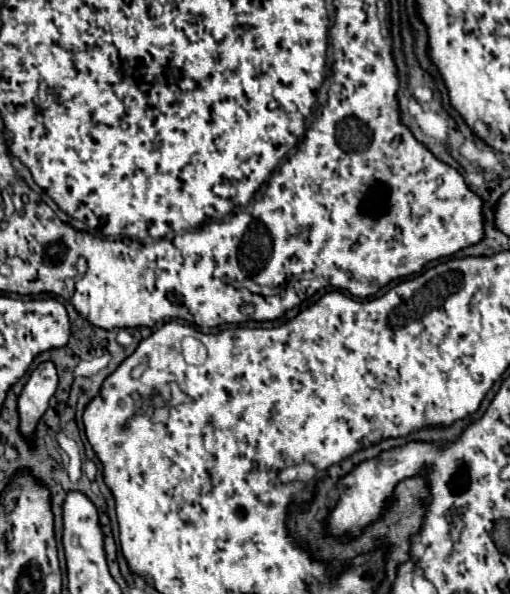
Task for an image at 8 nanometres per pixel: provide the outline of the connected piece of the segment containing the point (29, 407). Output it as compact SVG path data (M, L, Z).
M51 361L41 363L29 377L23 393L19 395L19 417L21 425L19 431L27 439L35 433L35 425L45 413L49 399L57 389L57 371Z

